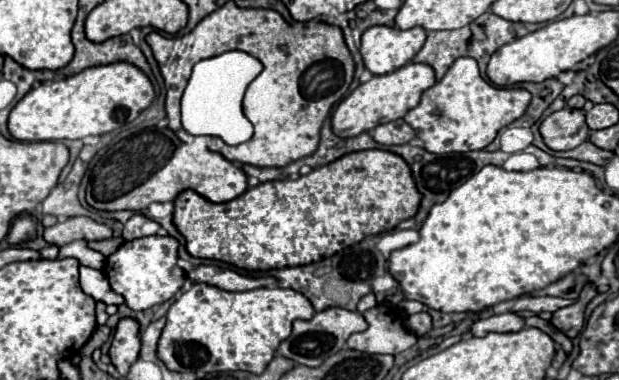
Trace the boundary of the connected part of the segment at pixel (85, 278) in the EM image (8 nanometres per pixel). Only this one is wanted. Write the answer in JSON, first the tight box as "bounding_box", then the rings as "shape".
{"bounding_box":[79,266,123,304],"shape":[[[81,266],[79,268],[81,272],[81,290],[85,294],[89,294],[91,298],[95,298],[97,302],[103,302],[103,304],[123,304],[123,298],[111,290],[105,274],[101,270],[95,270],[95,268],[87,268],[87,266]]]}

